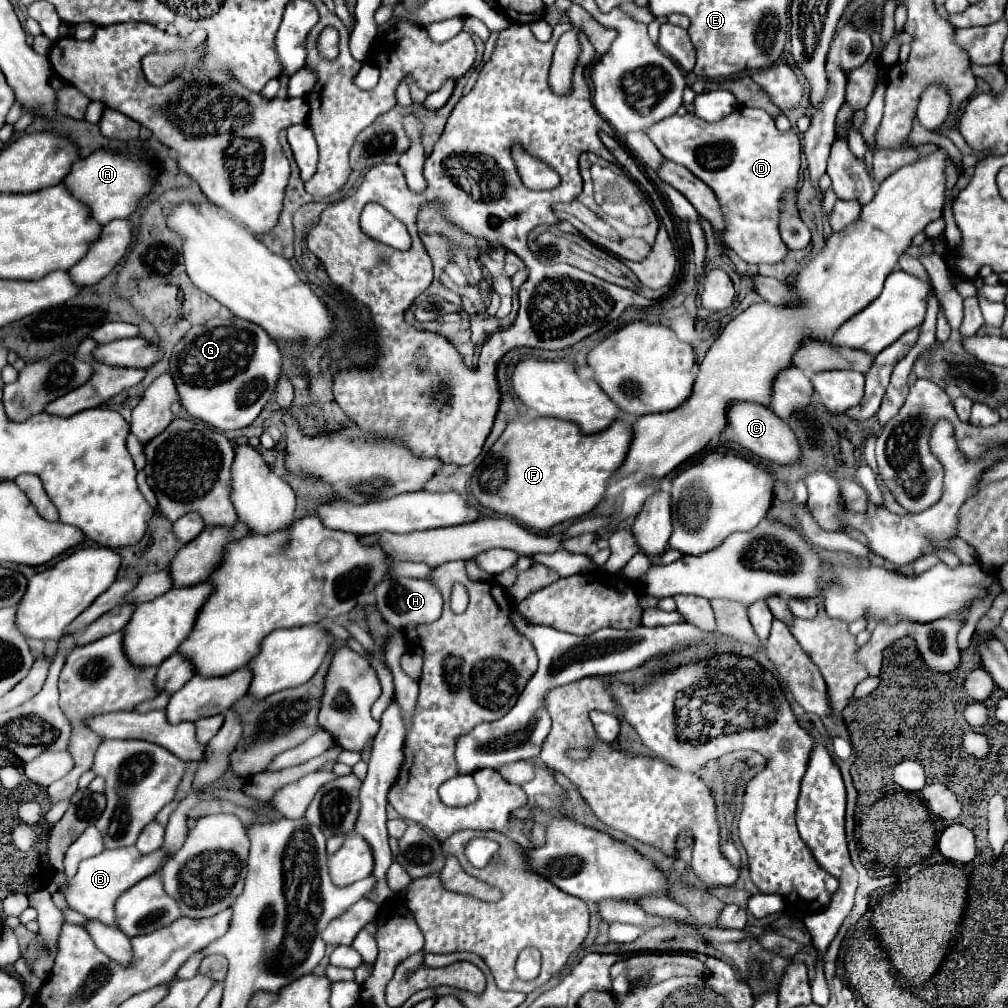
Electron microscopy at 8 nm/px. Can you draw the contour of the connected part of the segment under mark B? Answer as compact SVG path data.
M120 847L112 851L102 851L96 857L88 857L80 863L78 873L74 877L66 877L62 871L54 875L54 883L64 893L66 903L70 909L82 913L88 919L98 919L106 925L114 925L114 901L120 893L124 893L128 887L138 883L140 879L152 875L160 863L164 863L168 855L158 849L150 855L140 855L136 847Z

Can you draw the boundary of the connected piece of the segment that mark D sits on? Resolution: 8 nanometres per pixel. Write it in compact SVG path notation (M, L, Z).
M742 107L716 123L704 123L692 113L686 113L684 117L672 115L652 125L648 135L664 157L690 169L716 193L728 221L724 239L746 263L760 265L784 261L788 247L780 237L780 203L786 191L796 191L800 171L800 139L794 131L780 133L774 127L774 119L764 109Z

